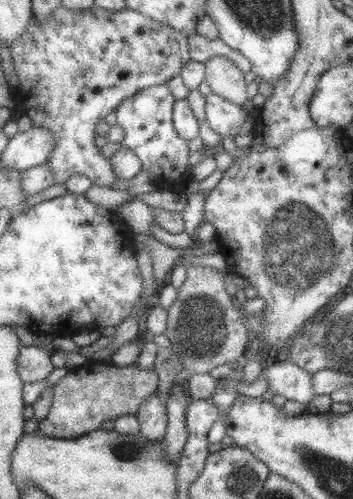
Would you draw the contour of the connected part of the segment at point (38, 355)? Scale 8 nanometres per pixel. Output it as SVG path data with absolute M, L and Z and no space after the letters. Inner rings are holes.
M39 346L21 348L18 370L26 384L47 381L56 370L51 354Z

